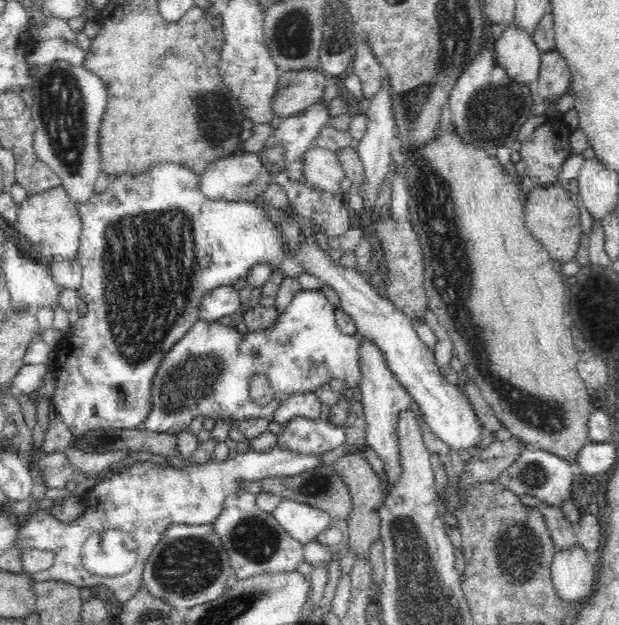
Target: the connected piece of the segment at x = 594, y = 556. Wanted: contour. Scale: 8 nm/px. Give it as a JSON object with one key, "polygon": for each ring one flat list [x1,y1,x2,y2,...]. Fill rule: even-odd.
{"polygon":[[579,544,556,551,551,564,553,587,565,603,581,604,593,595,594,577,600,551,589,552]]}

